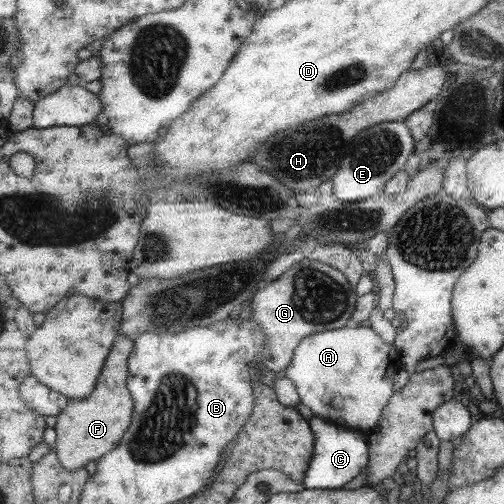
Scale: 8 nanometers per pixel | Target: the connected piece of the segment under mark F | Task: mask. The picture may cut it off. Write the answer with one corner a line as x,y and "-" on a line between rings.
121,335
115,341
114,346
95,388
95,393
85,400
70,400
69,406
58,416
56,426
58,441
53,450
56,451
58,459
67,470
79,470
84,466
93,468
106,454
119,446
123,435
127,432
129,418
131,418
131,398
130,394
127,394
127,373
129,372
129,354
133,349
133,339

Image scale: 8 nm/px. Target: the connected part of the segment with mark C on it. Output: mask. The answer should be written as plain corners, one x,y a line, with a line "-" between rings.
313,416
309,420
310,430
314,435
313,456
310,464
306,468
303,477
304,488
307,489
341,489
345,482
354,480
357,474
361,475
361,470
367,466
367,445
363,432
347,432
335,426
321,422
319,418

